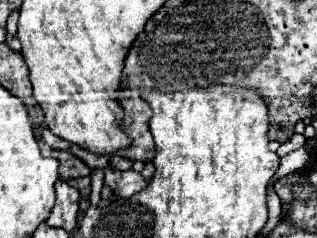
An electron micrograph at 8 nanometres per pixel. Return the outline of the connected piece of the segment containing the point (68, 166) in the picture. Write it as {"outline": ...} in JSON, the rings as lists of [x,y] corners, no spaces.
{"outline":[[[40,143],[40,151],[42,151],[44,157],[54,157],[54,159],[58,159],[58,163],[60,163],[58,177],[60,177],[62,181],[70,181],[70,179],[78,179],[78,177],[90,175],[90,169],[88,169],[78,157],[74,157],[72,153],[50,149],[50,147],[46,147],[44,143]]]}

